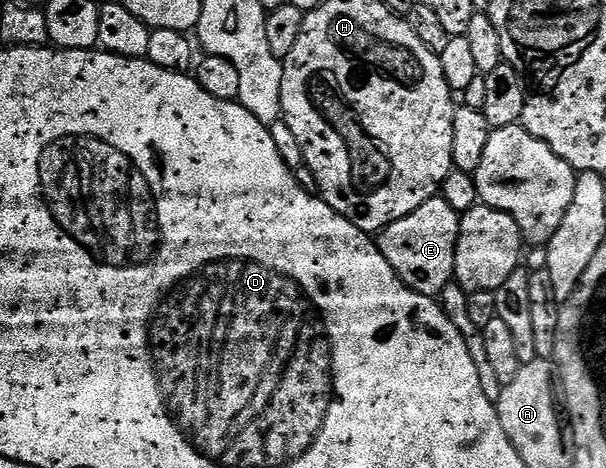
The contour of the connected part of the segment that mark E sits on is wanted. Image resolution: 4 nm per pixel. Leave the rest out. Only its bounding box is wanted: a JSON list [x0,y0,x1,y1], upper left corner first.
[378,196,461,298]

